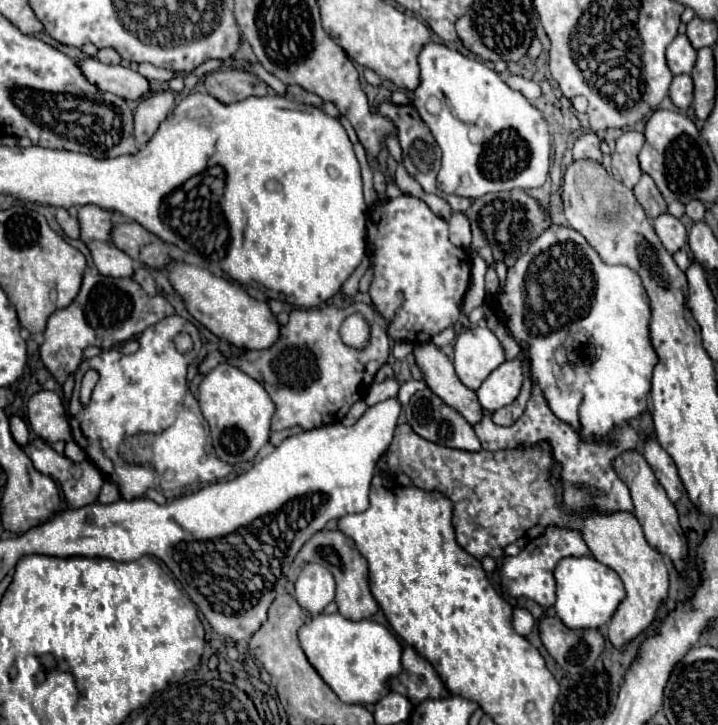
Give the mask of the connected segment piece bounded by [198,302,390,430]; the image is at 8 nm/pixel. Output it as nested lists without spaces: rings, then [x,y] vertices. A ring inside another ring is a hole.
[[[352,302],[346,308],[336,308],[332,304],[306,308],[306,310],[292,310],[288,324],[280,326],[280,338],[266,350],[242,350],[240,354],[224,356],[220,350],[210,352],[204,362],[198,366],[198,372],[204,376],[220,362],[228,362],[246,374],[266,376],[262,386],[270,394],[276,404],[276,414],[272,418],[272,430],[286,430],[300,426],[302,430],[312,430],[318,426],[342,422],[348,414],[350,406],[366,396],[370,390],[376,372],[380,366],[386,364],[390,356],[388,346],[388,330],[390,322],[378,314],[372,304]],[[360,312],[368,318],[372,328],[370,344],[364,350],[354,350],[340,340],[340,324],[346,316]]]

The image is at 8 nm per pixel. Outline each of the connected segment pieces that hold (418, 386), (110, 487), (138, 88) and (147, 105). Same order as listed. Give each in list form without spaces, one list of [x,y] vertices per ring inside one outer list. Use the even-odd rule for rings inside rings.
[[[411,380],[407,382],[401,382],[397,398],[400,401],[400,403],[403,406],[405,406],[408,404],[410,398],[413,396],[415,392],[424,390],[424,388],[426,388],[426,384],[422,380],[421,381]]]
[[[104,482],[102,490],[100,490],[100,498],[98,498],[98,502],[100,502],[100,504],[110,504],[110,502],[116,502],[116,500],[120,500],[120,492],[118,492],[116,484],[112,484],[112,482]]]
[[[78,58],[78,68],[82,70],[84,78],[98,86],[102,92],[112,92],[126,100],[140,100],[148,92],[148,80],[134,72],[128,66],[112,66],[102,64],[96,58]]]
[[[172,90],[156,92],[142,98],[134,110],[134,138],[136,146],[142,148],[158,130],[158,124],[174,110]]]

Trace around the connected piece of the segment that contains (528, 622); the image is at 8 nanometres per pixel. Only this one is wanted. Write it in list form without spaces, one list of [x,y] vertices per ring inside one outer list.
[[[514,608],[514,630],[522,636],[528,636],[534,628],[536,620],[532,618],[532,614],[528,610],[522,610],[522,608]]]

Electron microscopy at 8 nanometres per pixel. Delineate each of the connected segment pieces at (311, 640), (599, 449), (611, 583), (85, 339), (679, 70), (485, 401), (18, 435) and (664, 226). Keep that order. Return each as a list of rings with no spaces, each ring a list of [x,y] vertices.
[[[318,614],[298,632],[302,650],[320,678],[346,704],[376,704],[390,692],[388,680],[402,672],[402,646],[396,636],[374,620],[350,622],[342,614]]]
[[[534,388],[528,400],[528,406],[524,414],[518,418],[518,422],[502,428],[502,426],[496,426],[492,418],[486,414],[482,422],[474,426],[474,432],[484,450],[506,450],[506,448],[518,448],[518,446],[538,446],[538,442],[548,442],[554,462],[560,464],[560,480],[564,484],[562,506],[566,512],[588,512],[592,508],[598,510],[600,514],[634,512],[630,490],[614,472],[614,458],[618,458],[618,454],[624,454],[628,450],[636,450],[640,442],[638,434],[628,424],[622,424],[620,428],[612,430],[608,444],[584,442],[578,436],[578,432],[574,432],[568,424],[564,424],[552,414],[540,388]]]
[[[590,556],[560,560],[554,570],[554,578],[556,578],[554,610],[556,616],[564,622],[564,626],[570,630],[588,630],[588,628],[600,630],[606,622],[610,622],[620,602],[626,598],[626,590],[620,576],[612,568],[604,566],[602,562]]]
[[[88,270],[82,280],[82,288],[68,308],[56,310],[46,324],[44,344],[40,346],[40,358],[50,374],[62,384],[82,362],[82,352],[88,346],[100,346],[104,350],[114,344],[122,344],[136,338],[142,330],[158,320],[172,316],[172,304],[162,296],[148,296],[132,278],[108,278],[94,270]]]
[[[684,34],[676,36],[666,48],[666,60],[672,74],[690,74],[696,62],[696,50]]]
[[[518,358],[500,364],[476,392],[482,408],[486,412],[496,412],[498,408],[504,408],[514,402],[522,388],[522,380],[524,378]]]
[[[18,416],[10,418],[10,430],[12,430],[12,438],[14,438],[14,442],[18,446],[26,446],[28,444],[28,428]]]
[[[662,214],[662,216],[658,216],[656,220],[654,220],[654,228],[656,228],[656,234],[658,234],[658,238],[662,240],[662,244],[664,244],[664,248],[670,252],[670,254],[674,254],[674,252],[678,252],[680,248],[684,248],[684,244],[686,244],[686,228],[684,228],[684,224],[678,220],[678,218],[674,218],[672,214]]]

